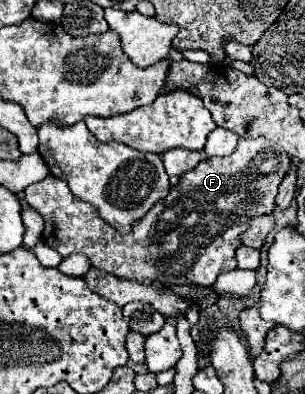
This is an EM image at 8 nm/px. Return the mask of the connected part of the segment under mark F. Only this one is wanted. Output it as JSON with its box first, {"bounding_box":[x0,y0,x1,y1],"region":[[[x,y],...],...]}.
{"bounding_box":[25,137,289,287],"region":[[[265,137],[255,139],[241,139],[237,149],[229,157],[209,157],[201,161],[193,171],[187,171],[179,185],[169,191],[169,195],[151,207],[149,215],[143,221],[133,225],[131,235],[121,235],[109,223],[105,223],[97,209],[69,191],[67,183],[59,177],[47,175],[43,181],[33,183],[25,189],[25,201],[35,207],[45,219],[45,237],[53,239],[51,245],[63,255],[69,257],[71,253],[85,253],[93,267],[103,269],[111,275],[135,279],[135,281],[159,281],[163,287],[177,287],[177,285],[203,285],[209,287],[217,281],[221,271],[231,271],[237,267],[235,249],[241,245],[241,235],[247,229],[251,217],[269,215],[275,209],[275,197],[279,183],[283,181],[285,173],[289,171],[289,155],[273,141]]]}

